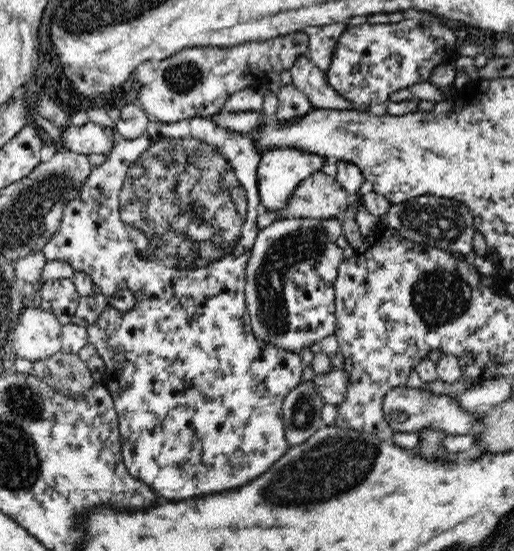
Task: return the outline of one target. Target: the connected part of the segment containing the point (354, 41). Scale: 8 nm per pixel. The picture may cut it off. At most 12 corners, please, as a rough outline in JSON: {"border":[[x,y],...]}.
{"border":[[426,22],[348,24],[325,71],[354,108],[430,82]]}

